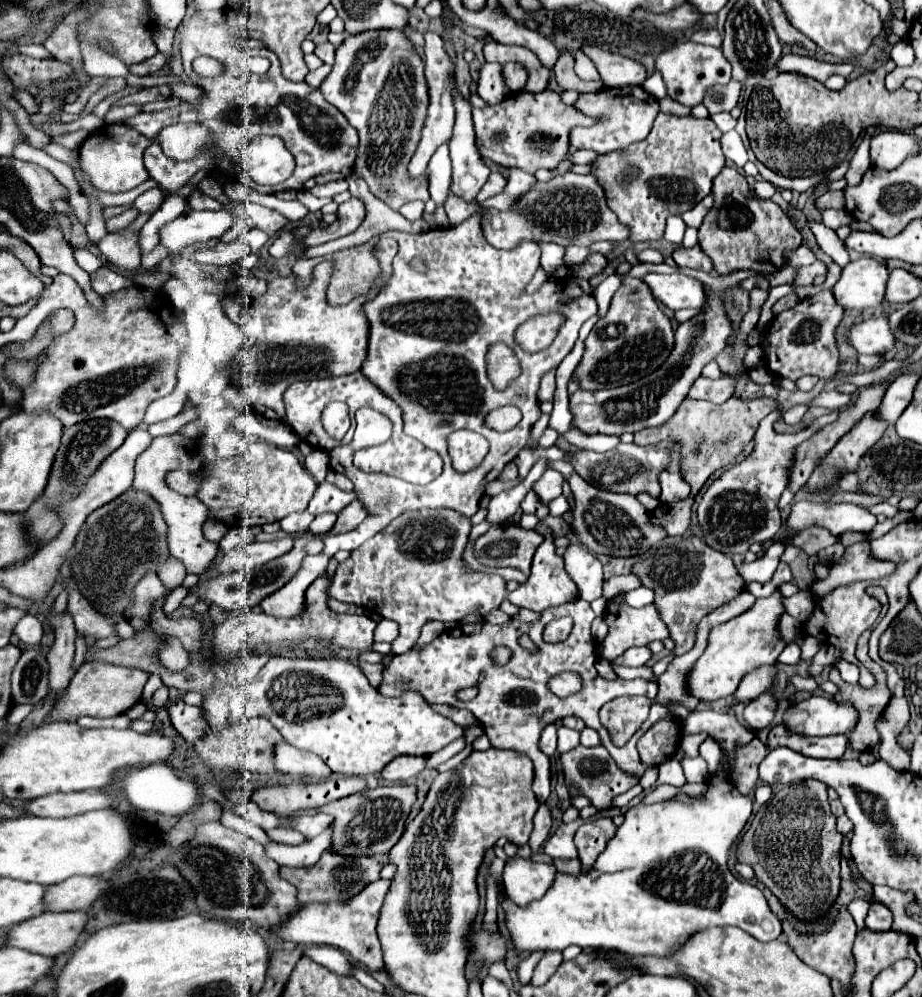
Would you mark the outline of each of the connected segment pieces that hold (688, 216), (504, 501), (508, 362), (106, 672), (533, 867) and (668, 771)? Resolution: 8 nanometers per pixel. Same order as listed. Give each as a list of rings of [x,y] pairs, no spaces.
[[[710,195],[704,197],[694,209],[690,209],[690,211],[686,211],[686,213],[682,215],[684,223],[686,223],[688,227],[700,227],[700,223],[702,223],[702,219],[704,219],[708,207],[712,207],[712,197],[710,197]]]
[[[540,459],[532,469],[530,473],[526,475],[526,479],[512,487],[512,489],[506,489],[506,491],[500,491],[496,497],[490,499],[490,505],[488,505],[488,521],[500,525],[500,523],[506,523],[508,517],[512,517],[518,509],[520,509],[520,501],[524,499],[524,495],[530,491],[532,483],[546,471],[548,467],[548,461],[546,459]]]
[[[494,343],[486,353],[486,371],[492,385],[504,391],[520,377],[520,359],[506,343]]]
[[[84,663],[68,685],[66,697],[58,705],[60,719],[74,719],[82,715],[90,717],[116,717],[140,701],[148,673],[140,669],[110,665],[110,663]]]
[[[496,849],[496,855],[506,861],[504,891],[518,905],[540,899],[554,881],[556,867],[548,863],[536,863],[524,857],[506,857],[502,849]]]
[[[676,759],[664,761],[658,769],[660,769],[660,777],[658,777],[658,781],[652,785],[652,789],[656,789],[658,785],[664,785],[664,783],[670,783],[670,785],[674,785],[674,787],[682,787],[682,785],[686,783],[686,777],[684,777],[684,773],[682,773],[682,767],[680,767],[680,763],[678,763]]]

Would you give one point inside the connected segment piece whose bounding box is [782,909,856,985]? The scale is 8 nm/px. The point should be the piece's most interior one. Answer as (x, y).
(830, 953)

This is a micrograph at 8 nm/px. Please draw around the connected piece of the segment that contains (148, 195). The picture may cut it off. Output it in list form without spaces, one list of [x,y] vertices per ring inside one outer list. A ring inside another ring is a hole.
[[[154,187],[154,189],[148,189],[146,193],[142,193],[142,195],[134,201],[134,207],[136,207],[140,213],[154,213],[154,211],[160,207],[162,201],[164,201],[162,191],[160,191],[158,187]]]

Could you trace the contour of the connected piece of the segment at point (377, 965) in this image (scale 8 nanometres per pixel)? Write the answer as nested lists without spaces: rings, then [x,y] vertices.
[[[378,879],[376,883],[370,883],[364,887],[364,891],[352,895],[348,903],[308,903],[300,905],[300,909],[292,911],[292,915],[280,923],[280,927],[274,927],[274,933],[292,943],[306,943],[306,945],[332,945],[342,951],[348,951],[354,961],[364,963],[368,969],[382,969],[382,951],[380,941],[376,935],[376,921],[378,911],[382,907],[384,895],[390,887],[390,881]]]

